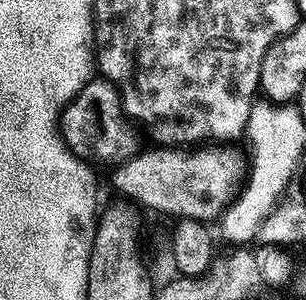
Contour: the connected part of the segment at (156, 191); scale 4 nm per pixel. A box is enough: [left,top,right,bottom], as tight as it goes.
[113,142,248,221]

